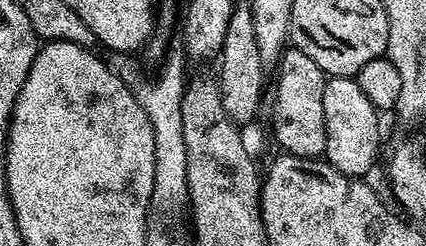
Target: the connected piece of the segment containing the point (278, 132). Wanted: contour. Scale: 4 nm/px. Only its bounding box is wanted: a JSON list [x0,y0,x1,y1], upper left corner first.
[272,48,326,159]

